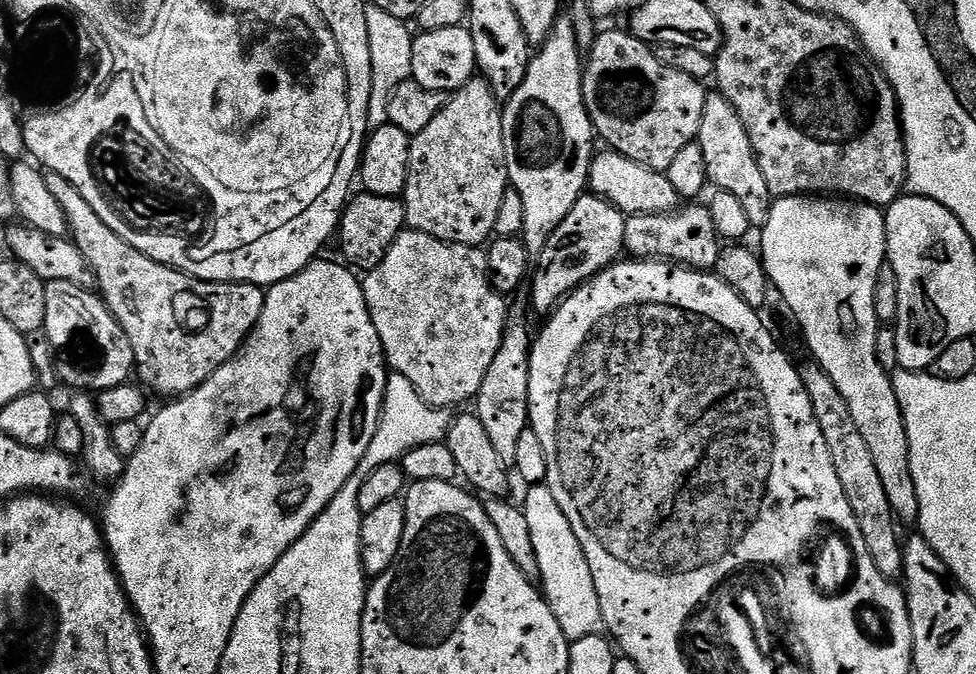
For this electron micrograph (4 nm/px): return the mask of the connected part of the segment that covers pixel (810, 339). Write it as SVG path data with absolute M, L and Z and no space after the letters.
M824 194L782 196L773 199L770 218L759 236L758 251L771 287L780 291L785 306L800 323L800 332L812 351L811 359L830 374L830 382L834 382L842 398L846 398L850 415L874 457L874 466L878 469L882 487L886 489L886 498L890 498L893 514L901 525L916 526L919 522L918 493L910 468L906 422L898 394L894 394L892 377L878 362L876 353L882 322L876 316L874 290L888 254L884 212L874 204L861 204L851 198L829 198Z

